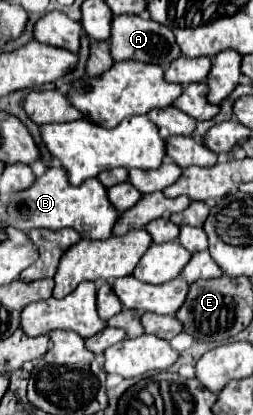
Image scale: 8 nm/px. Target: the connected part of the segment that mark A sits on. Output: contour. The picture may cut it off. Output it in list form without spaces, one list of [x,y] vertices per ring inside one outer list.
[[[115,16],[113,18],[113,26],[111,26],[111,56],[115,62],[123,62],[123,60],[137,60],[137,62],[153,62],[159,66],[169,66],[169,62],[181,58],[181,50],[175,42],[173,32],[163,26],[157,24],[149,18],[141,18],[141,16]]]

